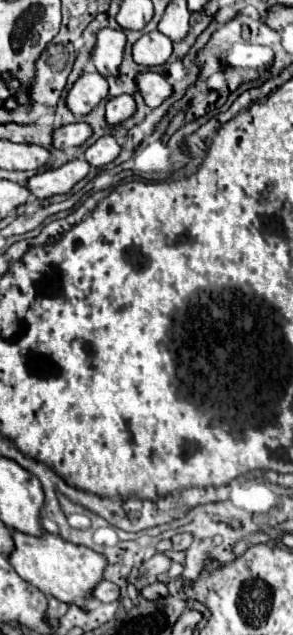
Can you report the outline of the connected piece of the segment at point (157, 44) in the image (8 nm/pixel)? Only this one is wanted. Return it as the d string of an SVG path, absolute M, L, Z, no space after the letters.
M159 31L145 33L135 45L133 45L133 59L139 65L145 67L157 67L163 65L173 53L171 39Z

